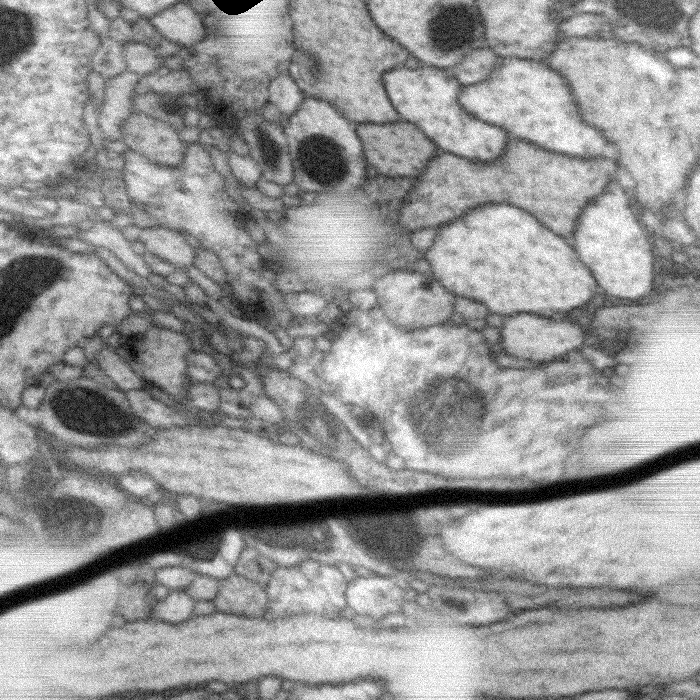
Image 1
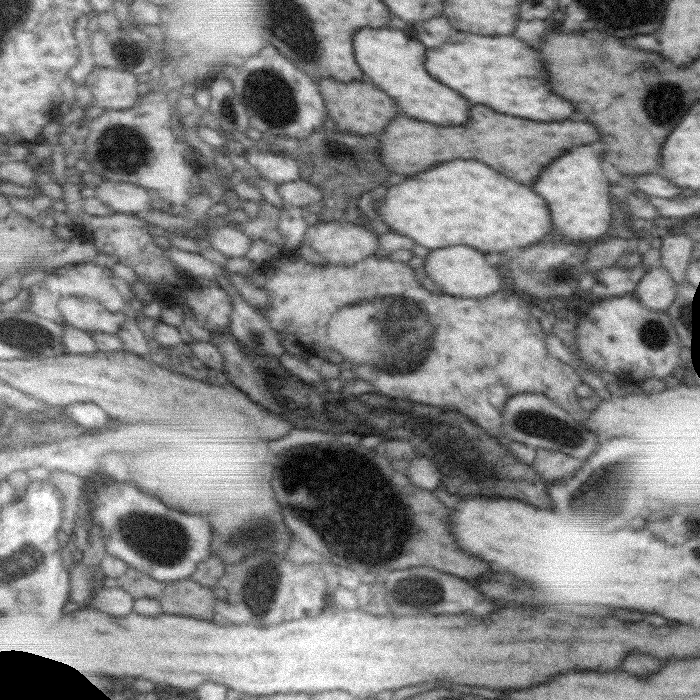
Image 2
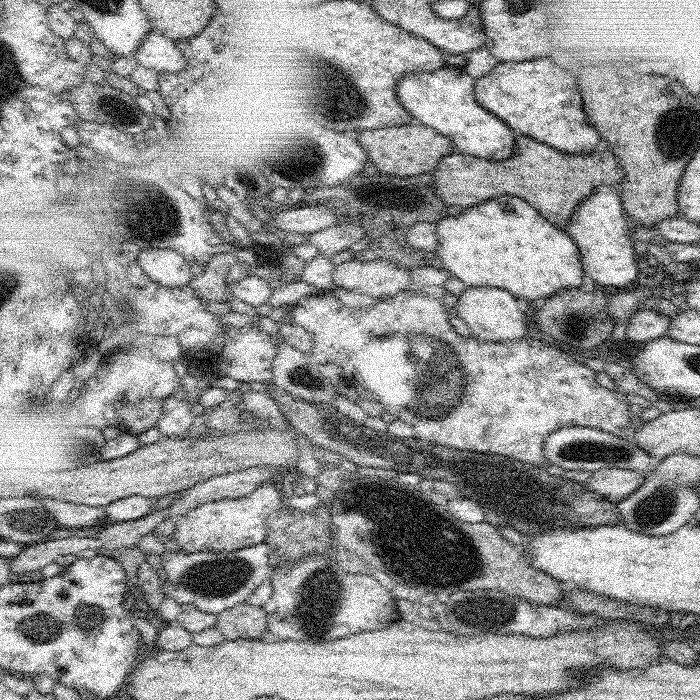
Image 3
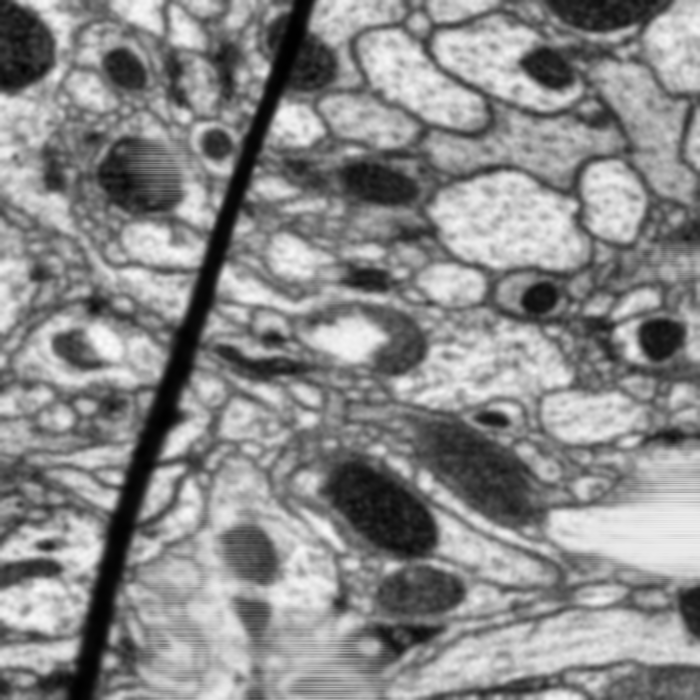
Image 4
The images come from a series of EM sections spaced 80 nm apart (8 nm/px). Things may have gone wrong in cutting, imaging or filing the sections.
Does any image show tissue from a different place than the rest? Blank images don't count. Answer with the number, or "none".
none

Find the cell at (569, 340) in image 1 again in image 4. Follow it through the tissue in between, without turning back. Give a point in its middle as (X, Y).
(457, 287)

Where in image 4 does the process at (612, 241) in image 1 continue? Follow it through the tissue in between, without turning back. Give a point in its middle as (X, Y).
(613, 200)

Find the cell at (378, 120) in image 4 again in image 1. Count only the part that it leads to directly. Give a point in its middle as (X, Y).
(401, 150)

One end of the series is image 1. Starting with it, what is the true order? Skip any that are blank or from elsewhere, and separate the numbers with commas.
1, 2, 3, 4

